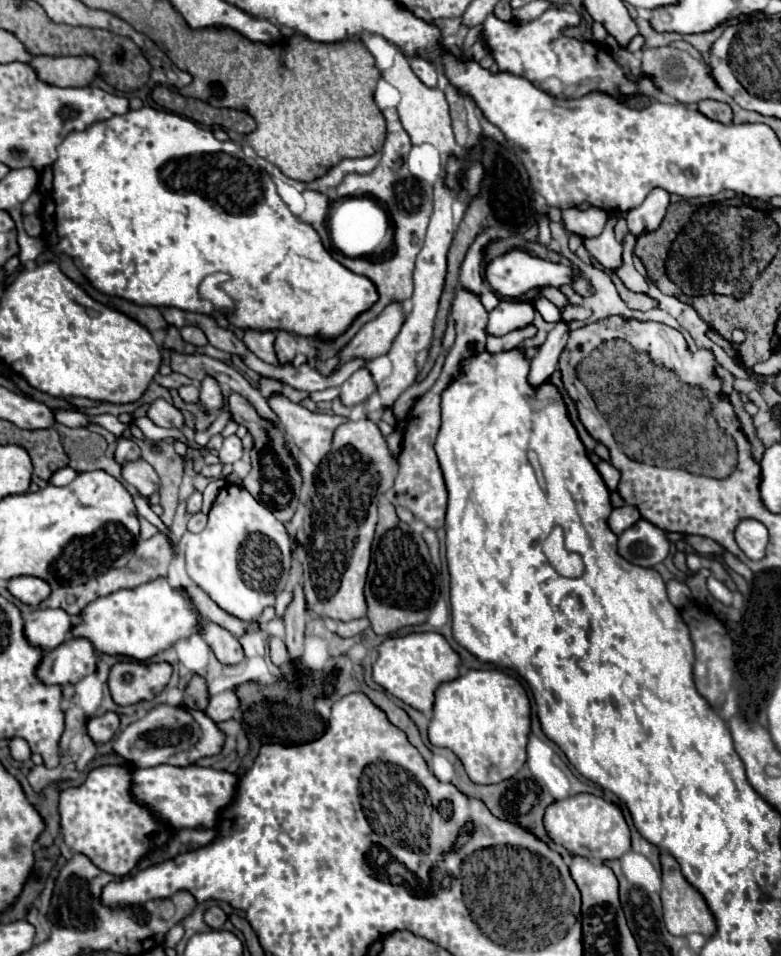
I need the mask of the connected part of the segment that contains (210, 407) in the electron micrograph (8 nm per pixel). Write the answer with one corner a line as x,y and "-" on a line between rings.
206,375
200,381
200,405
206,407
206,411
210,411
210,413
214,413
214,411
224,407
222,389
220,389
218,381
214,377
210,377
210,375

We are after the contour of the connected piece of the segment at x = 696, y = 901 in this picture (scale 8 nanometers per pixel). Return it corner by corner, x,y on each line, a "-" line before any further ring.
660,849
660,867
662,867
660,899
662,899
662,913
664,913
666,929
672,935
702,933
704,937
712,937
712,933
716,933
716,925
712,921
712,913
708,913
708,907
704,905
704,897
700,897
700,893
696,893
696,889
692,889
692,885
688,885
676,859
664,849

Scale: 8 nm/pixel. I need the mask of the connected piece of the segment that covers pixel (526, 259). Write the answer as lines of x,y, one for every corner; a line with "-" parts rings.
512,249
506,251
504,255
492,259
486,269
484,269
484,279
488,281
488,285
492,287
492,291
504,299
520,299
524,297
528,291
532,289
540,289
540,287
560,287
560,285
570,285
574,277
572,267
562,261
562,263
550,263
544,261
540,257
534,257
522,249

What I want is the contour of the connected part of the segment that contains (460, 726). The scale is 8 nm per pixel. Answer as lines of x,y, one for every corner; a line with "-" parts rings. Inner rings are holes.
470,669
454,681
440,683
434,693
428,739
434,747
454,751
474,783
490,785
516,775
526,763
528,733
528,695
514,677
502,671

